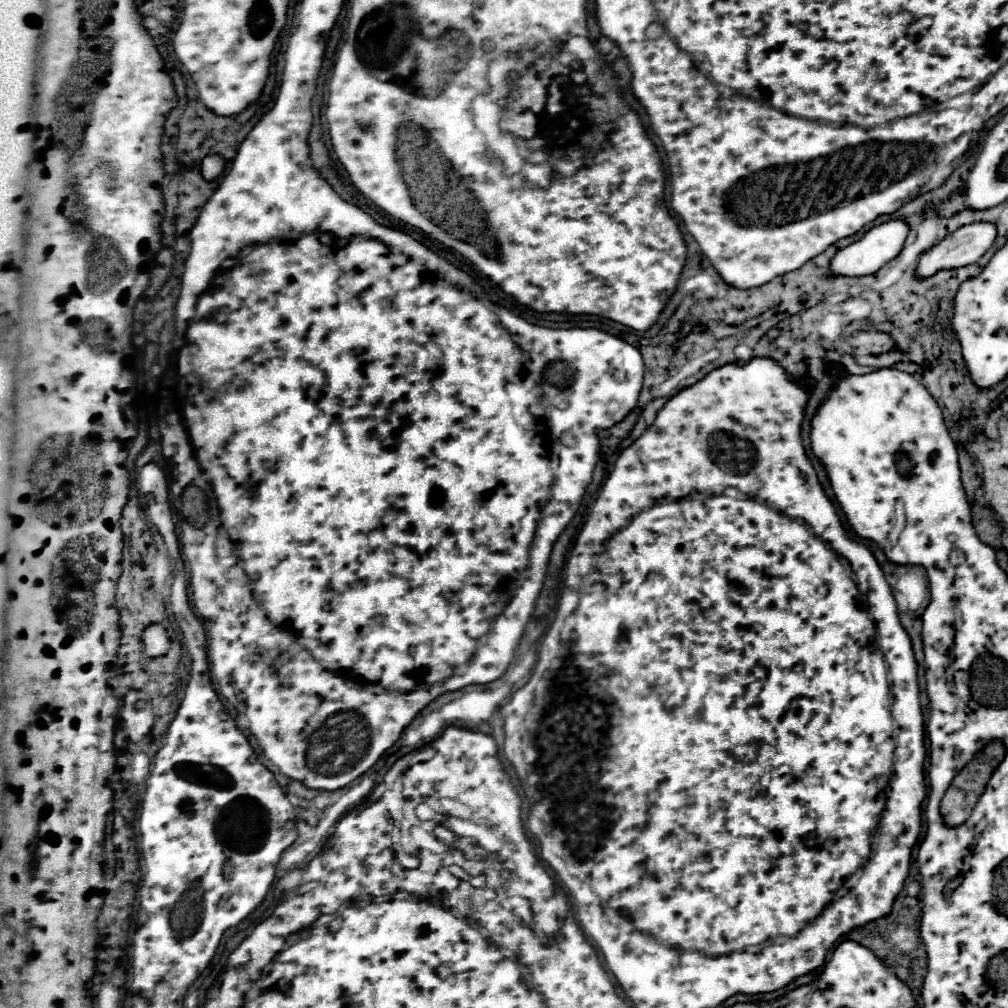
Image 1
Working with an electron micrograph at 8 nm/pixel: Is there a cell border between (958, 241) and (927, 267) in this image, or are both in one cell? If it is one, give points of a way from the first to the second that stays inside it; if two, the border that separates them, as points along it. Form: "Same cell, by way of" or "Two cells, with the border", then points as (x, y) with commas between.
Same cell, by way of (941, 253)

